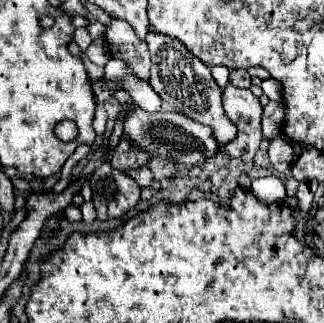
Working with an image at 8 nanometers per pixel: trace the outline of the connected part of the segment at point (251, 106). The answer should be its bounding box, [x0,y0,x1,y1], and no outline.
[224,86,262,162]

